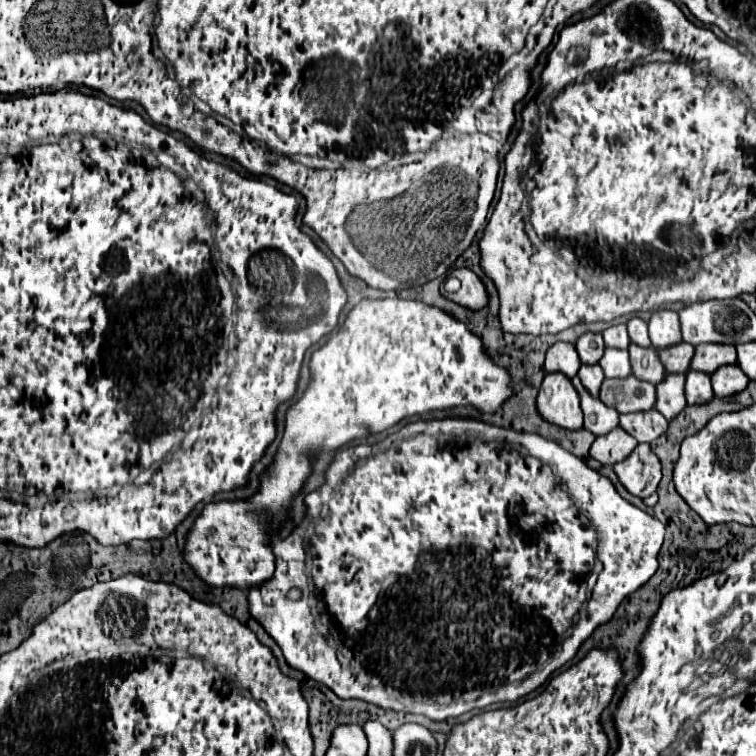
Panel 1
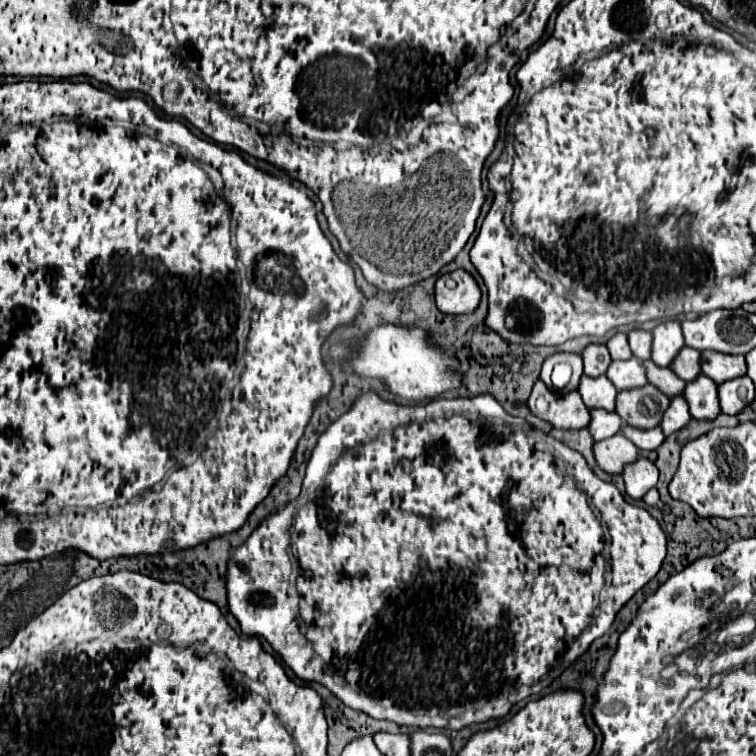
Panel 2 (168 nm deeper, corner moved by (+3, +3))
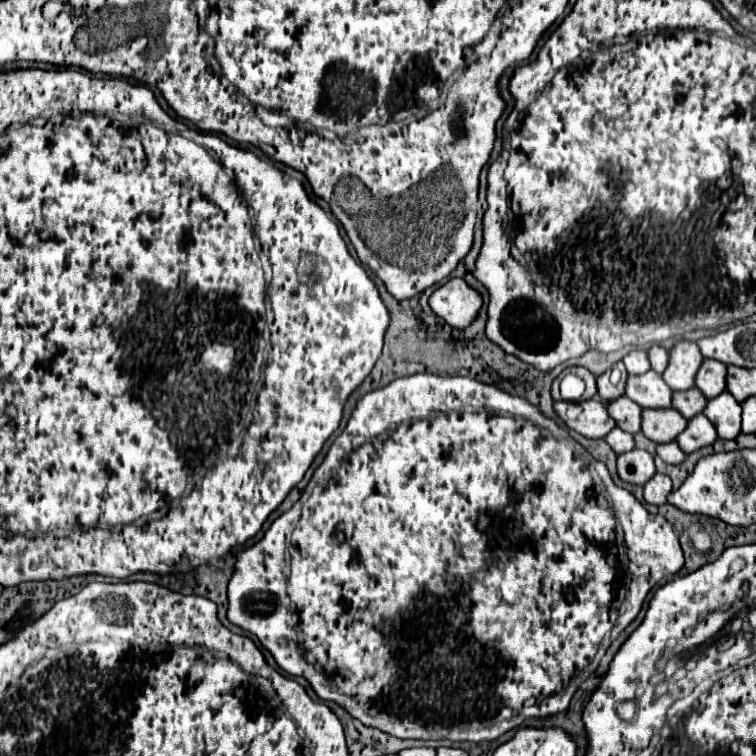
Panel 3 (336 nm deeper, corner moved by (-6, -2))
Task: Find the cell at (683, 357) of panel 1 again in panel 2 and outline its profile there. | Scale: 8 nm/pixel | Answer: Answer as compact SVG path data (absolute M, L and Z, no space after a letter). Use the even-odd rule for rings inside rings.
M684 346L680 350L680 354L672 360L672 372L682 378L684 382L690 382L694 380L698 374L700 374L700 352L698 350L692 350L688 346Z

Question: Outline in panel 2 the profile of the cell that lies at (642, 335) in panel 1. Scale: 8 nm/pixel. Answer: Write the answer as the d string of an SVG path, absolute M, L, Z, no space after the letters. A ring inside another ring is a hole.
M634 328L628 332L628 340L630 340L630 348L638 360L650 358L650 348L652 348L652 334L650 332L646 332L642 328Z

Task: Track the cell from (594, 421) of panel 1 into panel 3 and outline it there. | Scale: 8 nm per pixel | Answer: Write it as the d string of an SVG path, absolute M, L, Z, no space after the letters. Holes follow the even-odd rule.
M615 427L607 437L605 437L605 441L609 443L609 447L617 453L617 455L621 455L621 453L627 453L627 451L631 451L631 449L635 449L635 441L633 441L633 435L631 433L625 433L625 431L621 431L619 427Z

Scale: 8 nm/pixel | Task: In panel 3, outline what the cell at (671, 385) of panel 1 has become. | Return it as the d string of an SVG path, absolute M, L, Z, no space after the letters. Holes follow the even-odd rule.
M697 415L697 417L689 419L687 429L677 437L677 445L681 447L681 451L685 451L689 455L701 447L713 445L717 439L719 439L719 435L717 435L713 423L705 415Z

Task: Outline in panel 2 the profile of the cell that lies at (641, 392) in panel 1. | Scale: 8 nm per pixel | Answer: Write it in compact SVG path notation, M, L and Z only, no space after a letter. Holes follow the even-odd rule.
M648 384L640 390L622 390L616 396L616 414L636 428L652 428L662 420L670 398L660 394L656 386Z

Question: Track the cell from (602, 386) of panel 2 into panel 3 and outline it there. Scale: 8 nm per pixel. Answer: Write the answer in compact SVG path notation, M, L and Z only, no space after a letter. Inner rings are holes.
M621 397L613 403L607 403L609 415L613 415L613 419L617 421L617 427L635 435L641 431L641 407L637 407L637 403L633 403L629 397Z

